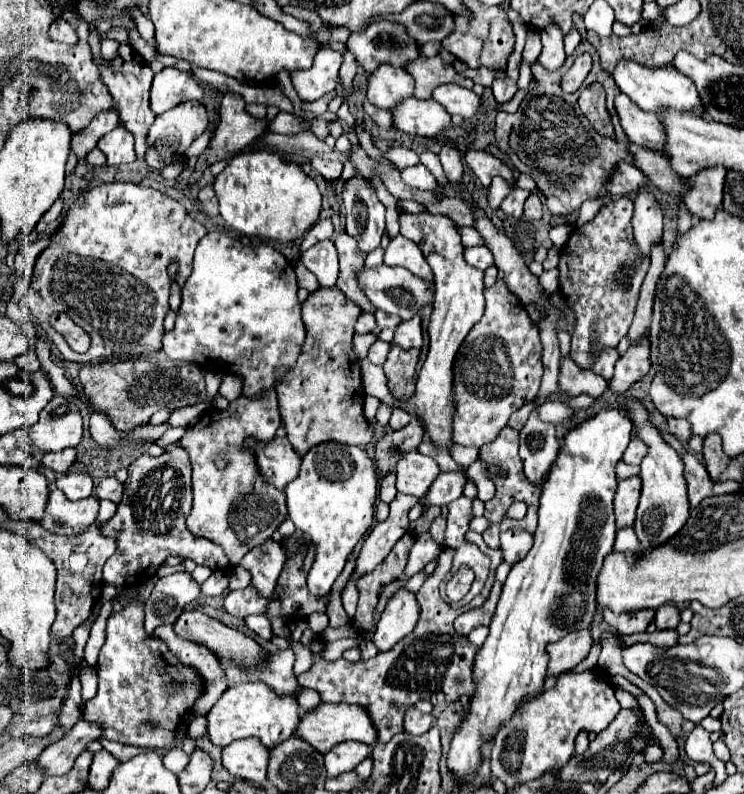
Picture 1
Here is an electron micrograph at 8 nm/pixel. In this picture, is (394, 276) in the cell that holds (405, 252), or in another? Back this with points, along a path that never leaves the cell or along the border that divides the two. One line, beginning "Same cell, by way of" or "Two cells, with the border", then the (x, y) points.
Two cells, with the border (384, 262), (390, 266), (404, 267), (413, 275), (424, 279), (430, 285), (430, 290), (433, 293)

